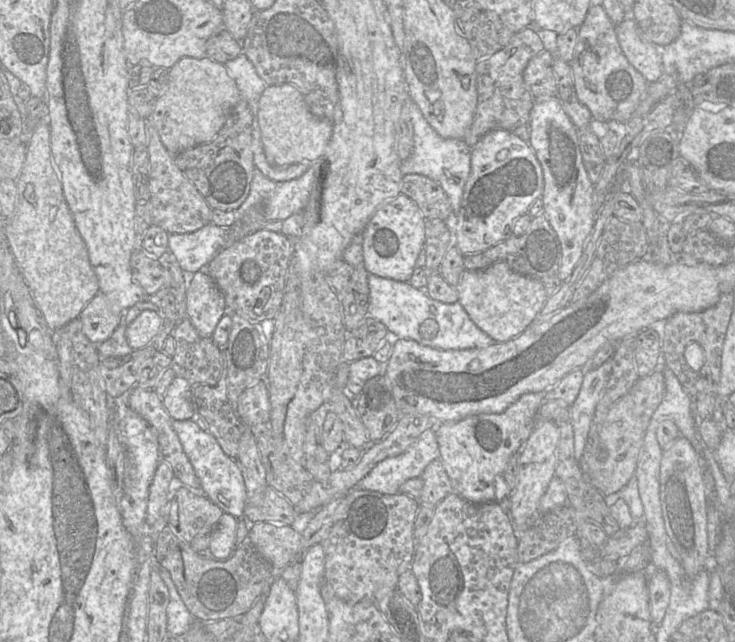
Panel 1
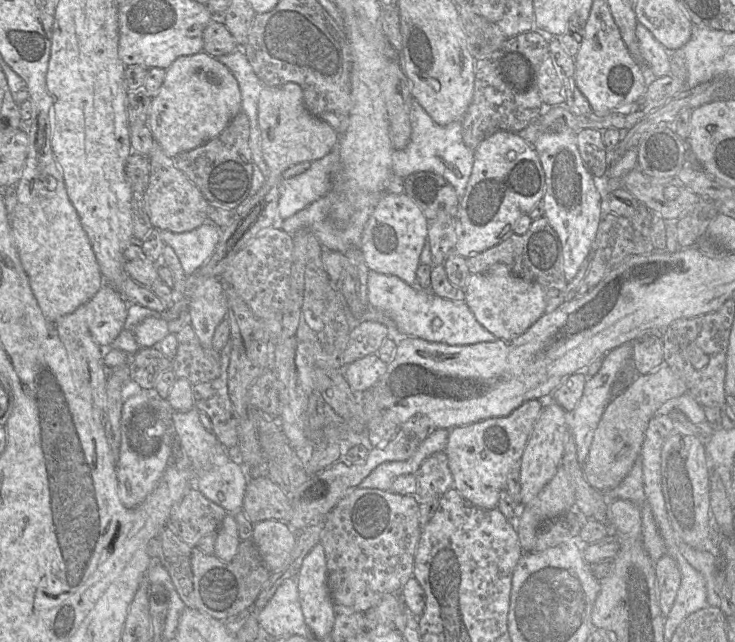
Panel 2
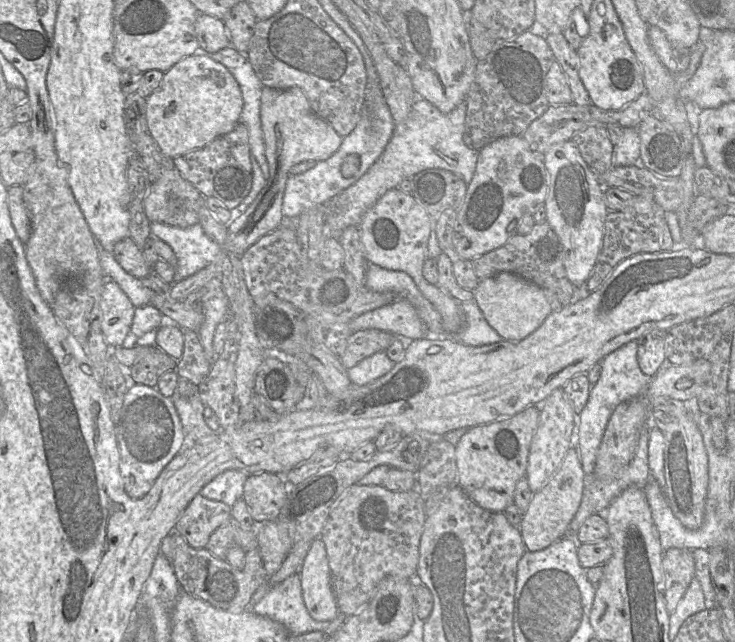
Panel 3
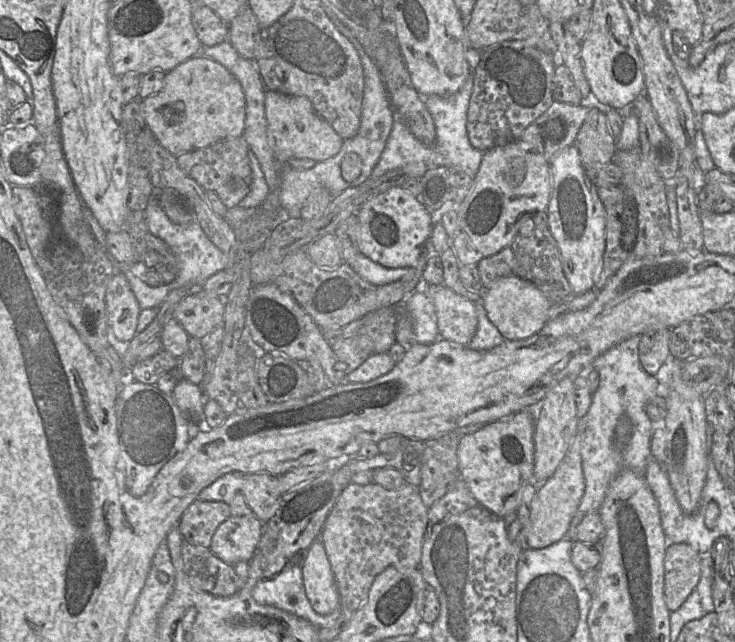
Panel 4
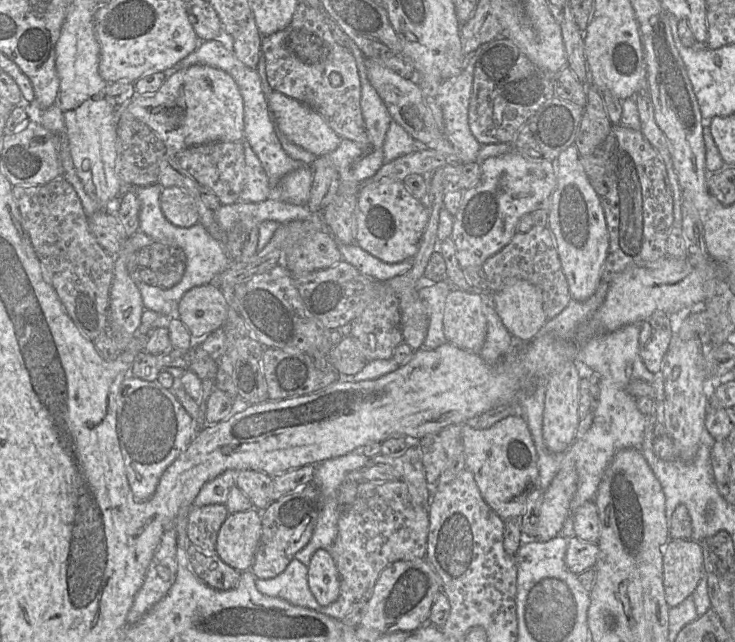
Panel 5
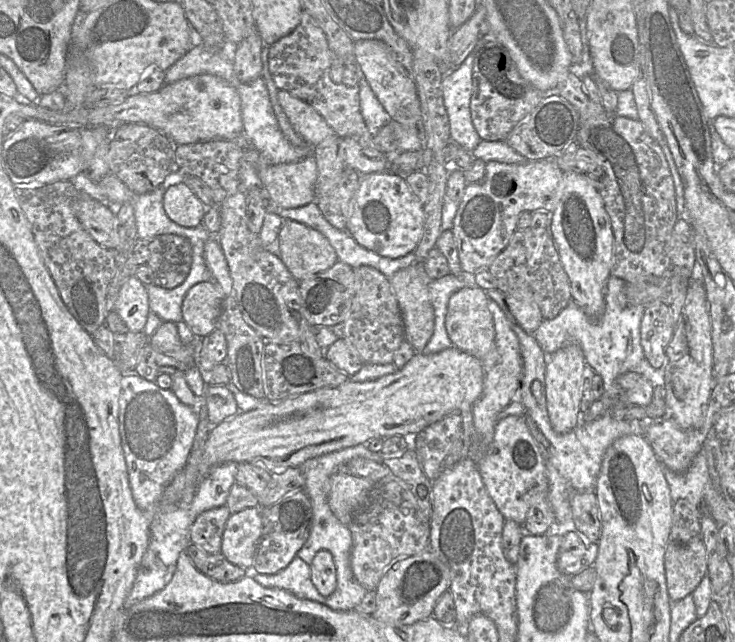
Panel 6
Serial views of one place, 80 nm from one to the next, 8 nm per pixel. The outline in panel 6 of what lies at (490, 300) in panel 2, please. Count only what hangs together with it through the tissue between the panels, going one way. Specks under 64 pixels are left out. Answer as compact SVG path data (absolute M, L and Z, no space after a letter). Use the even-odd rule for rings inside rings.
M518 288L511 293L503 294L506 306L515 322L526 333L533 334L543 321L543 317L531 291Z

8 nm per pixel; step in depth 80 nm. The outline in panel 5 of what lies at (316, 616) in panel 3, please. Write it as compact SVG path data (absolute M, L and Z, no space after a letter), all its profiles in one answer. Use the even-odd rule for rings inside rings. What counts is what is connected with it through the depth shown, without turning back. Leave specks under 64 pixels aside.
M318 549L311 557L308 568L308 585L316 601L327 606L340 594L340 576L336 564L325 549Z

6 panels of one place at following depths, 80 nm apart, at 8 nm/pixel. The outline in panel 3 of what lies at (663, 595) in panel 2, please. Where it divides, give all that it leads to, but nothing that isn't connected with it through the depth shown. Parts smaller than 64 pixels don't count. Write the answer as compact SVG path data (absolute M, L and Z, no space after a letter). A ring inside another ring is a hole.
M670 548L663 552L662 570L666 609L673 613L695 577L695 562L692 550Z

